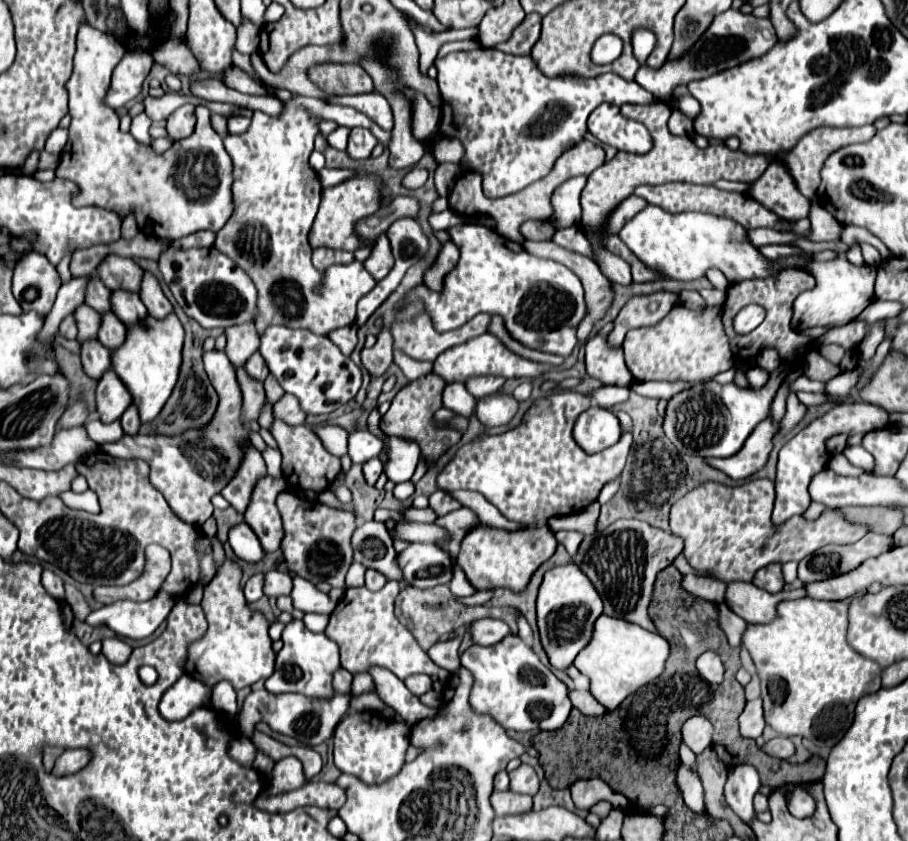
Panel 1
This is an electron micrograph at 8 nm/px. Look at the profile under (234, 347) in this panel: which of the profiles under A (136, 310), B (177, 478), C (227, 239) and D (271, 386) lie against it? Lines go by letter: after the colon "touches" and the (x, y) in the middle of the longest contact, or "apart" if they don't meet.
A: apart
B: touches (228, 359)
C: touches (256, 329)
D: apart

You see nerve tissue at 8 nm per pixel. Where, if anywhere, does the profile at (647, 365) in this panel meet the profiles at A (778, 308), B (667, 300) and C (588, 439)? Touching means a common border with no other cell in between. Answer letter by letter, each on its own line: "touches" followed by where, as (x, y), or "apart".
A: touches (726, 334)
B: touches (650, 325)
C: apart

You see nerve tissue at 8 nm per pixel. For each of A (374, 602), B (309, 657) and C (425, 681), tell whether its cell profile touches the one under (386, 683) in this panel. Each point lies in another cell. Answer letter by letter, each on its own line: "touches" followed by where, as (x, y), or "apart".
A: touches (386, 669)
B: apart
C: touches (408, 689)

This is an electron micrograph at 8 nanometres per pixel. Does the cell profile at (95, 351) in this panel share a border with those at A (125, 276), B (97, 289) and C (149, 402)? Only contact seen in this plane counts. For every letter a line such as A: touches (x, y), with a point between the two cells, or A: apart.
A: apart
B: apart
C: touches (111, 359)

